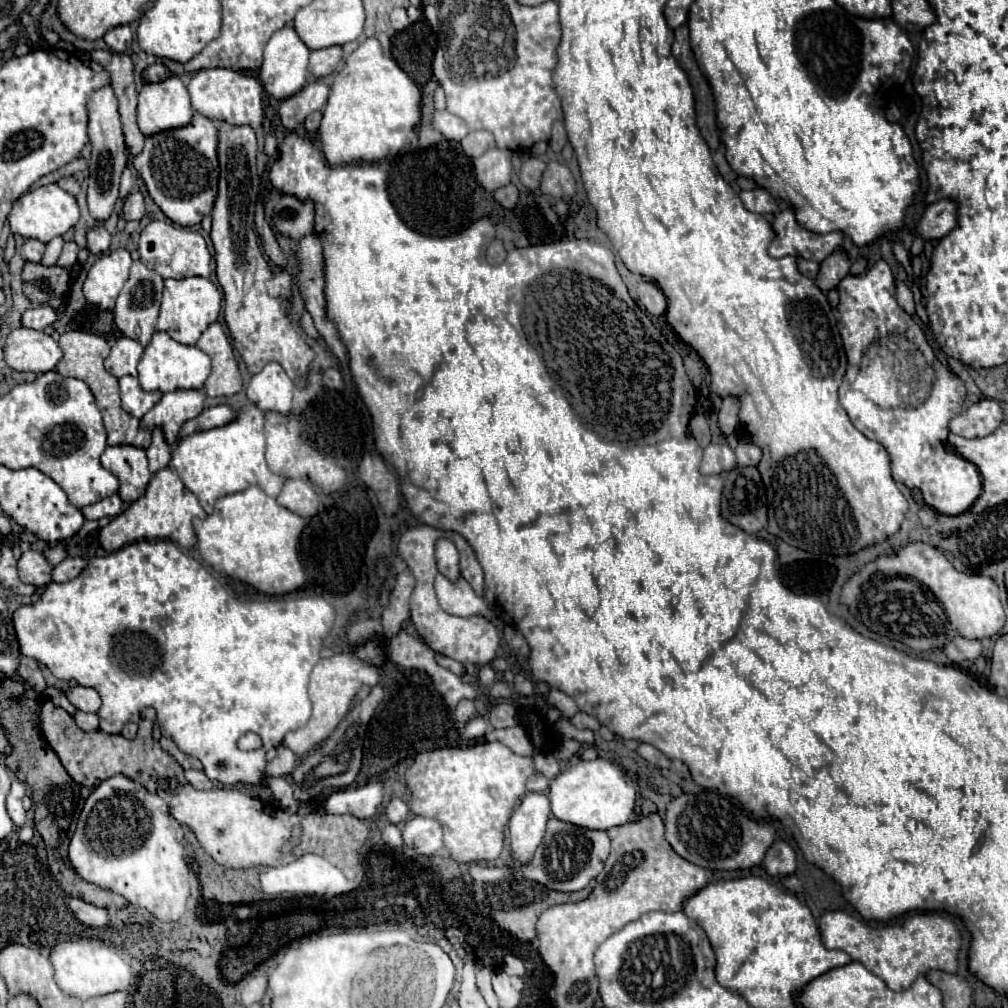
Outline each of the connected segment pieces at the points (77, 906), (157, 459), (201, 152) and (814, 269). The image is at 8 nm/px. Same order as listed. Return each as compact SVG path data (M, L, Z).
M71 898L69 908L81 924L95 926L95 928L101 928L101 926L109 924L109 912L105 908L97 908L97 906L93 906L93 904L89 904L81 898Z
M155 430L151 446L145 452L147 452L147 458L149 458L149 470L151 470L151 474L155 474L157 470L167 468L167 464L171 460L173 446L163 440L163 432L161 430Z
M195 112L189 126L149 136L143 152L133 158L133 166L145 180L155 204L179 226L197 226L203 216L213 210L219 180L217 142L219 136L215 122Z
M797 258L797 266L801 270L801 274L805 274L807 278L815 278L819 272L819 264L813 260L805 260L805 258Z

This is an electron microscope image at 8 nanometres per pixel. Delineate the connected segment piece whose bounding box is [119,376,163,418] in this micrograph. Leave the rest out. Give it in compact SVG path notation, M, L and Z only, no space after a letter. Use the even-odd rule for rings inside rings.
M123 376L119 380L119 386L121 386L121 404L135 418L143 418L163 396L161 392L141 390L137 378L133 376Z

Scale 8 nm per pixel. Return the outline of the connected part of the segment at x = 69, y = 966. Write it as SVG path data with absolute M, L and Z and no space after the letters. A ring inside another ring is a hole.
M81 938L73 942L57 942L49 956L55 968L55 980L61 990L79 1000L87 1000L101 994L111 994L117 990L129 990L133 984L131 966L113 950L112 945L99 939Z

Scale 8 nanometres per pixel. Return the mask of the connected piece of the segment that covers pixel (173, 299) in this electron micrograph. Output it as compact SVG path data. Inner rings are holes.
M201 276L185 280L165 280L157 330L167 332L173 340L181 344L193 346L199 340L199 336L205 332L205 328L217 320L219 310L221 310L221 294L211 280Z

